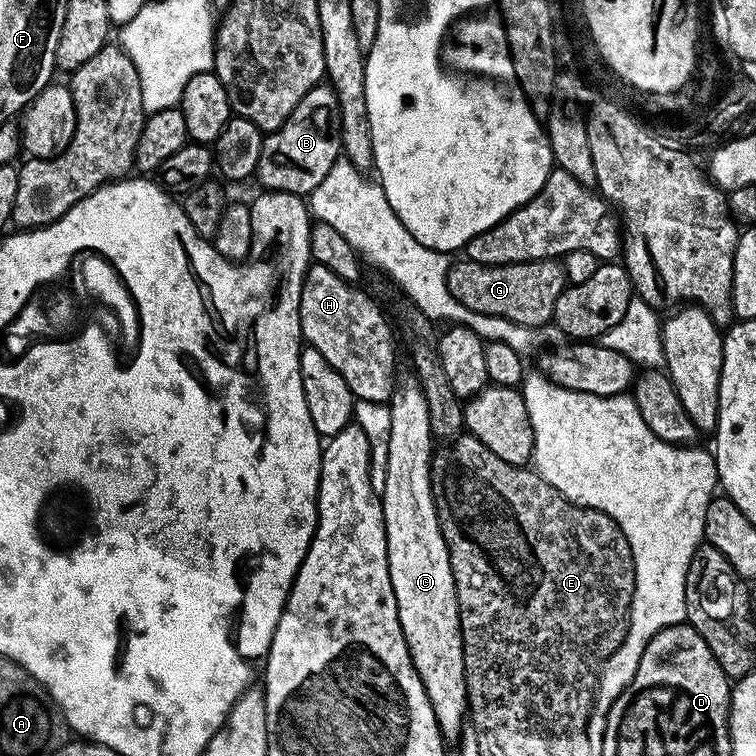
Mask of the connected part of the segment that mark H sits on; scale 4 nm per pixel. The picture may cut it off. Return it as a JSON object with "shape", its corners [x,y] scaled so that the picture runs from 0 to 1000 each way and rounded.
{"shape":[[[414,348],[402,365],[402,377],[397,390],[397,443],[406,459],[421,463],[452,500],[458,500],[458,511],[463,511],[471,529],[513,534],[517,530],[524,503],[524,455],[519,451],[519,437],[508,413],[471,376],[460,376],[442,357],[431,357],[431,352]]]}

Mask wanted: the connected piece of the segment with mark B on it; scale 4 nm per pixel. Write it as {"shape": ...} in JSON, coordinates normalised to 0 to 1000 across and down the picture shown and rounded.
{"shape":[[[425,108],[409,119],[405,130],[399,130],[399,135],[389,140],[384,156],[378,156],[376,165],[351,179],[337,230],[337,237],[344,238],[343,247],[357,254],[382,254],[398,262],[406,261],[426,241],[431,230],[437,229],[443,212],[452,206],[448,147],[450,136],[444,120],[433,110]]]}

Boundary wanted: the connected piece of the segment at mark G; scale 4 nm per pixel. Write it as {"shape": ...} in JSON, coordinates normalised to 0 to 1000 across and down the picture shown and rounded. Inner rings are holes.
{"shape":[[[606,343],[593,362],[594,386],[618,409],[672,422],[685,431],[717,434],[730,423],[733,399],[749,380],[746,351],[739,343],[702,344],[689,349],[639,349]]]}

